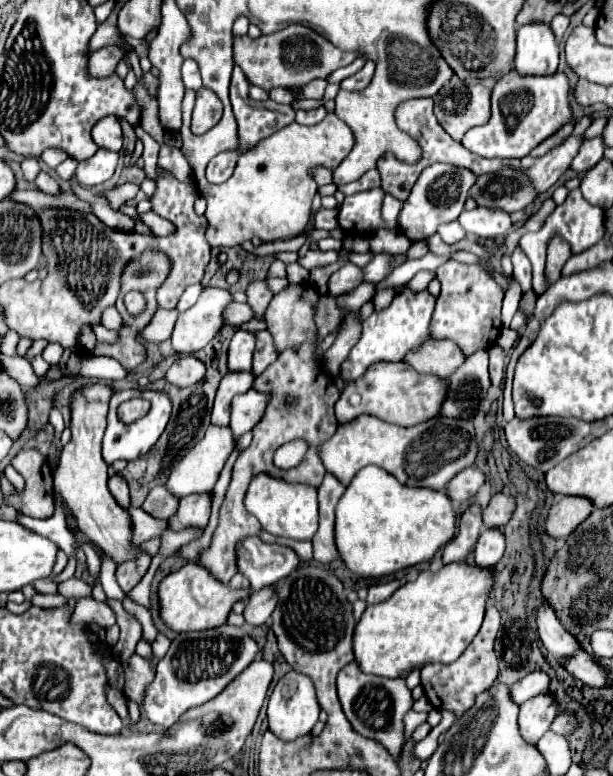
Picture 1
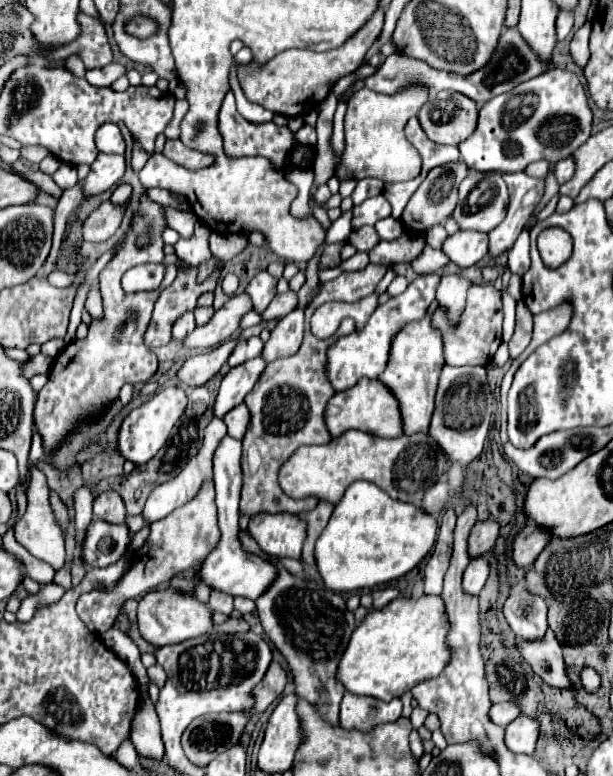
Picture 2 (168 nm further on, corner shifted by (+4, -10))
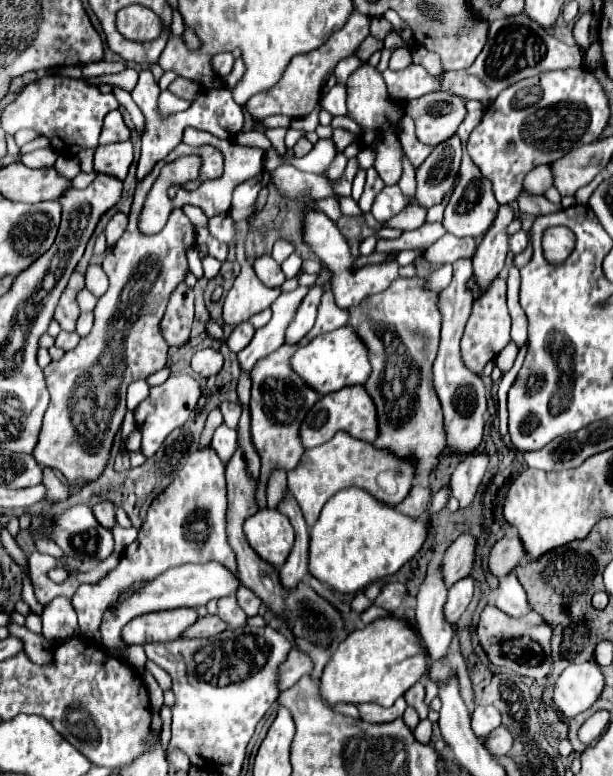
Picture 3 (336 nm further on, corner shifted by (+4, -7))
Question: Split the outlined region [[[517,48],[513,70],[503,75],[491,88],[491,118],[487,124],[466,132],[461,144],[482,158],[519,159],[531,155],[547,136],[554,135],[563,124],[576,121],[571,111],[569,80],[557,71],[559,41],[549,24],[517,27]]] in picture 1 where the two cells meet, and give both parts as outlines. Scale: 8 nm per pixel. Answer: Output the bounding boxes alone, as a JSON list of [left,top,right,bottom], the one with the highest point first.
[[513,24,559,77],[461,70,576,159]]

